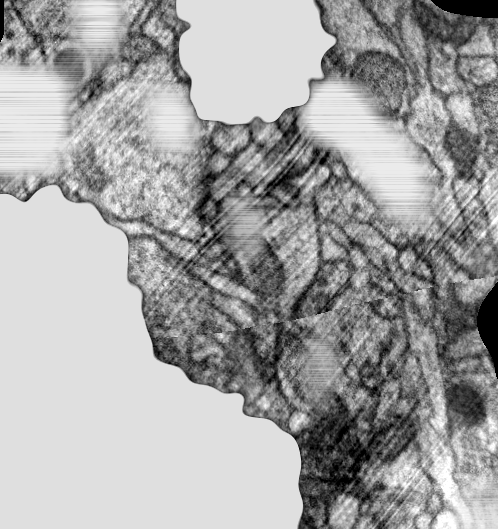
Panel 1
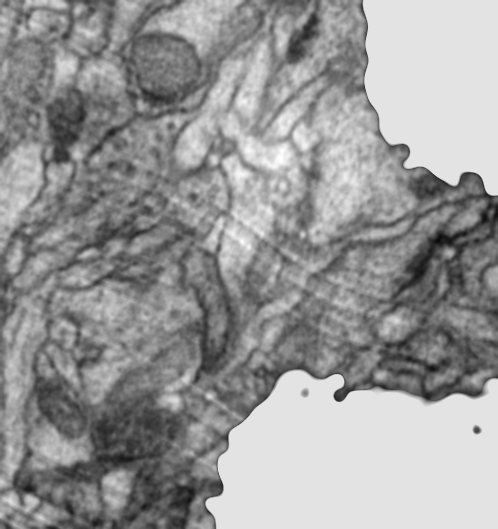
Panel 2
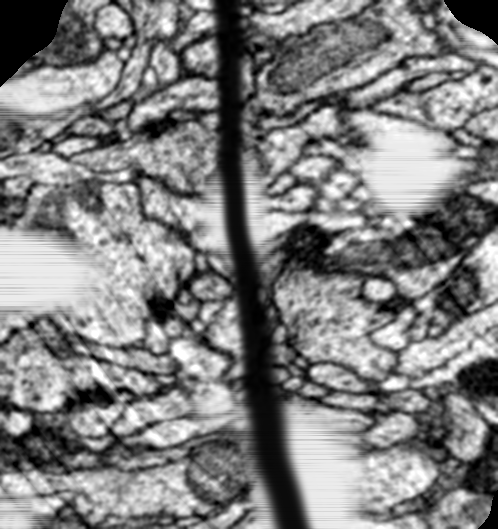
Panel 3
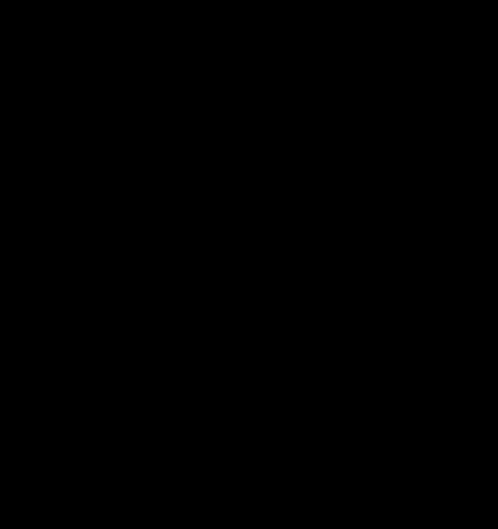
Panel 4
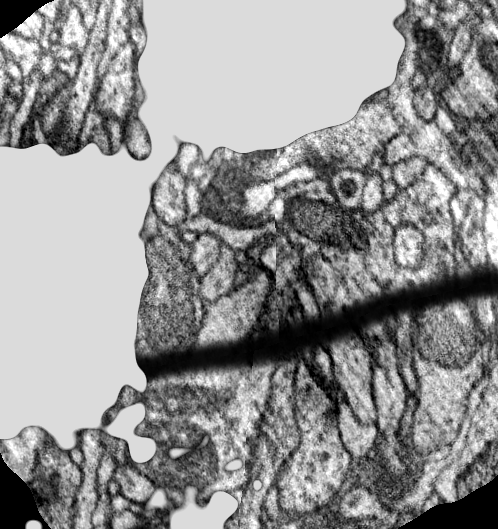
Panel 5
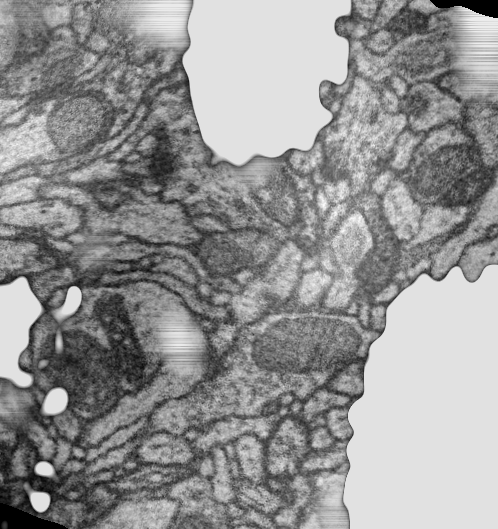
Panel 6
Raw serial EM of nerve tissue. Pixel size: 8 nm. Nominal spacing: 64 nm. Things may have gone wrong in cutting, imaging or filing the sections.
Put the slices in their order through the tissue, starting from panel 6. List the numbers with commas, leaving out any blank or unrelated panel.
6, 5, 3, 2, 1

